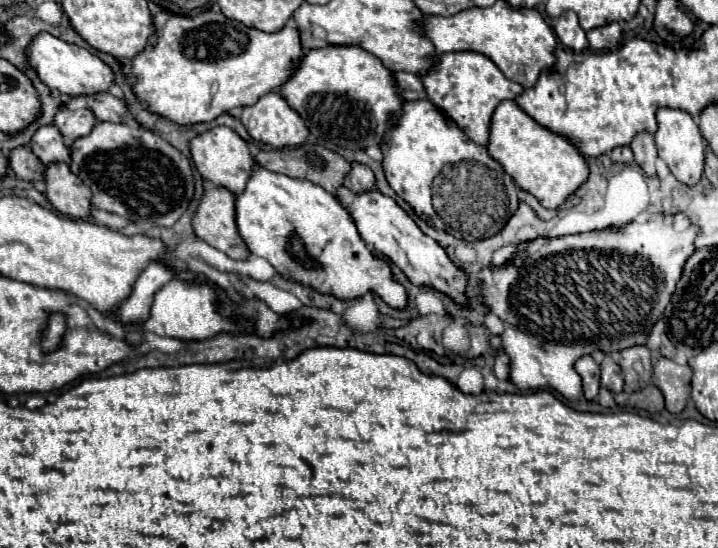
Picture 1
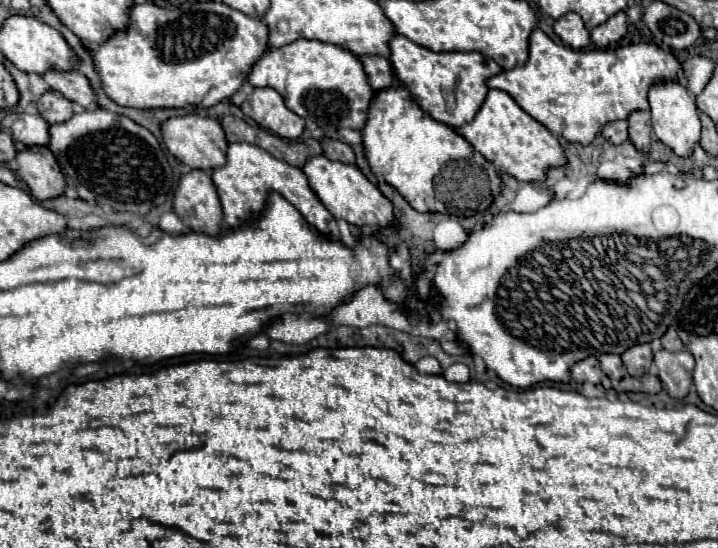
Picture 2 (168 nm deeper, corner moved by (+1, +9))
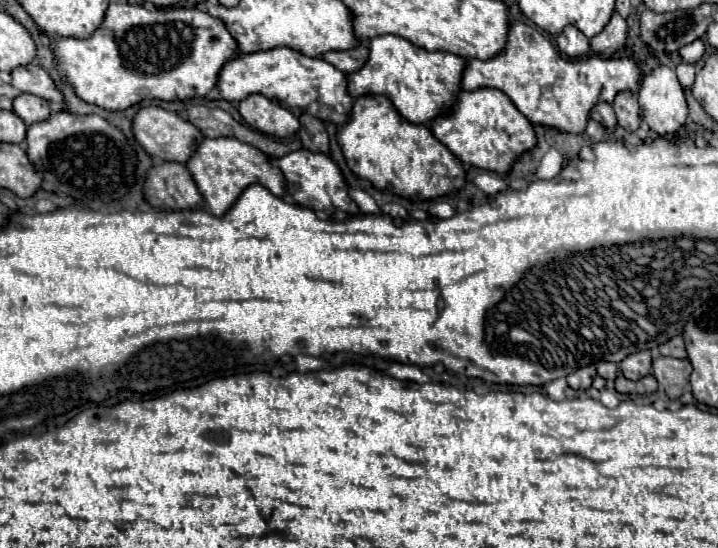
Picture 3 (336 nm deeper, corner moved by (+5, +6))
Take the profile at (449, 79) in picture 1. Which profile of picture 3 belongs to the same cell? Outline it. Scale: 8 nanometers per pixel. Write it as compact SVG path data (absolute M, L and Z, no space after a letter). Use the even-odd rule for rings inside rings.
M379 35L373 41L369 41L369 57L365 65L355 73L347 73L347 91L351 97L371 95L371 93L385 95L391 99L395 109L399 109L399 113L407 117L407 121L425 125L437 115L445 113L455 103L455 93L459 91L463 69L465 69L465 59L459 55L451 55L445 51L427 51L397 35Z

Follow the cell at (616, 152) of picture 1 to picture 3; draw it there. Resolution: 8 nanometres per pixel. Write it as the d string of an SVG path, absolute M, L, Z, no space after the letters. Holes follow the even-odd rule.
M605 101L597 103L597 105L591 109L591 117L593 117L595 121L603 123L607 129L613 129L613 127L617 125L617 119L615 119L615 111L613 111L613 107L611 107L609 103L605 103Z

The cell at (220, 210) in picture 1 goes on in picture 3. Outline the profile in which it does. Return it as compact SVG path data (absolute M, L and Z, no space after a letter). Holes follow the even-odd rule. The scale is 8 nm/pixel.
M183 163L153 165L143 183L143 195L151 207L159 209L199 209L203 197Z

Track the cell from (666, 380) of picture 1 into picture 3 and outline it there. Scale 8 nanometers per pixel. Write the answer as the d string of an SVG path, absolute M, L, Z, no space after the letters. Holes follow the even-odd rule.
M657 357L653 361L653 375L659 385L665 389L669 399L677 399L683 393L683 387L691 375L691 363L687 359L675 357Z

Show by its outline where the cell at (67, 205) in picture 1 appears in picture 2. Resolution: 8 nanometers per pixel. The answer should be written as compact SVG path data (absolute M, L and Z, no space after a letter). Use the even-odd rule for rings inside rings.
M29 146L17 152L17 176L27 182L37 200L59 198L67 190L67 180L47 146Z

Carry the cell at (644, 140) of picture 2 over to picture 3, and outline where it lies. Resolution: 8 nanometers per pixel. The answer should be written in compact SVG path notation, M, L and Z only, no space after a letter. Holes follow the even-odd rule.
M619 91L613 101L613 109L617 115L617 123L627 131L637 131L641 123L641 107L637 103L637 93Z

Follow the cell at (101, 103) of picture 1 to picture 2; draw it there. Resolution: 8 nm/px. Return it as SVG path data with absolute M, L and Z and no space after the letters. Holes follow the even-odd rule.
M51 70L51 72L45 72L43 78L53 90L59 90L71 102L77 102L83 108L97 106L97 96L91 88L91 82L81 72L53 72Z

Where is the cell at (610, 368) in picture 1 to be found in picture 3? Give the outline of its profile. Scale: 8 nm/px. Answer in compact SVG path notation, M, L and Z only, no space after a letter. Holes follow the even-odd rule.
M599 363L597 365L597 373L609 381L613 381L617 377L617 371L619 371L619 365L617 363Z

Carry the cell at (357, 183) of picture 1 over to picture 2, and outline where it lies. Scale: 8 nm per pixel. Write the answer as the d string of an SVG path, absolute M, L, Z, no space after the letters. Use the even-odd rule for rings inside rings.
M321 140L321 146L329 160L337 160L343 164L355 164L355 152L349 144L339 142L339 140Z

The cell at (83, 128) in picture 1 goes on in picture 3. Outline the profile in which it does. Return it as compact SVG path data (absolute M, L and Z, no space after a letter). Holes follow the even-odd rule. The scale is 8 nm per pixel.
M19 95L13 99L13 113L19 115L25 125L33 125L49 117L49 103L35 95Z

